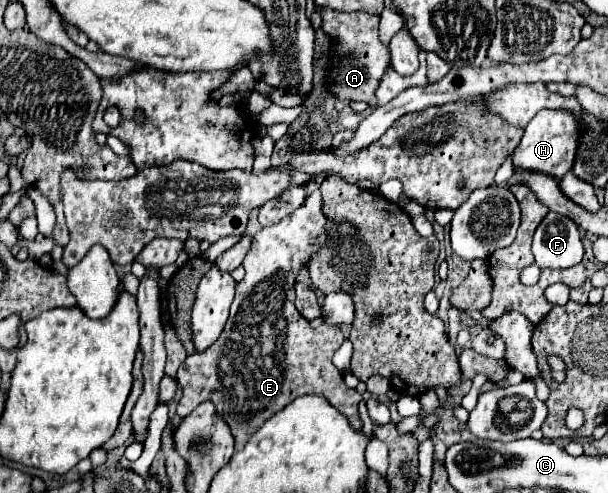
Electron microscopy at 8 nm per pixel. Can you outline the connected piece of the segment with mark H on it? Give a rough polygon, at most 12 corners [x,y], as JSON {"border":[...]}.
{"border":[[542,109],[512,153],[514,167],[562,179],[582,117]]}

